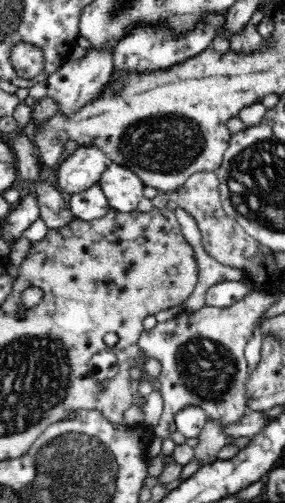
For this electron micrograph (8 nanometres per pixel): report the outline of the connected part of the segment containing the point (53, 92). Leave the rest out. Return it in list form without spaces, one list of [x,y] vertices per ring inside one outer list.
[[[91,48],[83,57],[65,62],[41,83],[30,88],[29,96],[35,100],[51,97],[58,106],[58,112],[71,117],[87,103],[95,101],[103,92],[113,70],[113,48]]]

